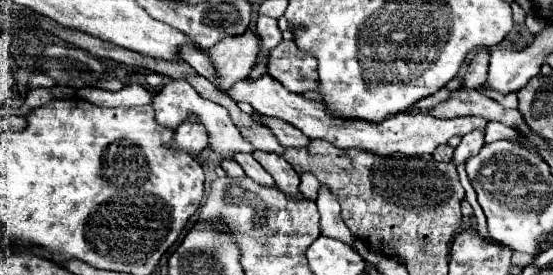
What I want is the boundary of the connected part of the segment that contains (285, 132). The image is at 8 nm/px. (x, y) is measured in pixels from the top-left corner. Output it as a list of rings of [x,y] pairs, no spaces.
[[[264,117],[264,123],[278,137],[282,147],[308,147],[310,145],[310,139],[302,131],[298,131],[294,125],[290,125],[290,123],[282,121],[282,119]]]

